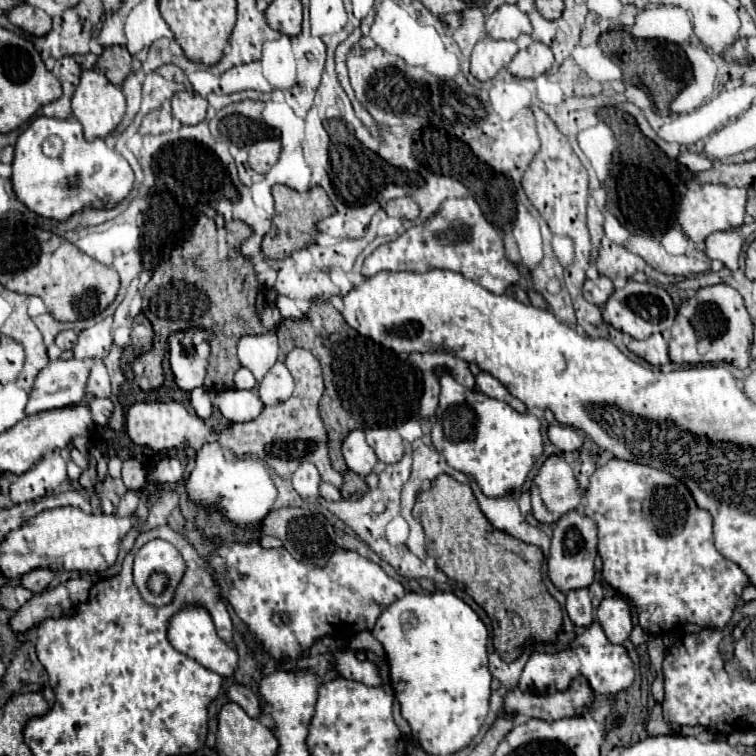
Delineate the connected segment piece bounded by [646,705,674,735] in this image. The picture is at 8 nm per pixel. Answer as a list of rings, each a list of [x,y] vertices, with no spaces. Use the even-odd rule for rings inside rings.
[[[656,705],[652,709],[652,715],[650,715],[650,721],[648,721],[646,729],[648,729],[648,735],[674,735],[674,731],[668,727],[668,723],[662,717],[662,707],[660,705]]]

